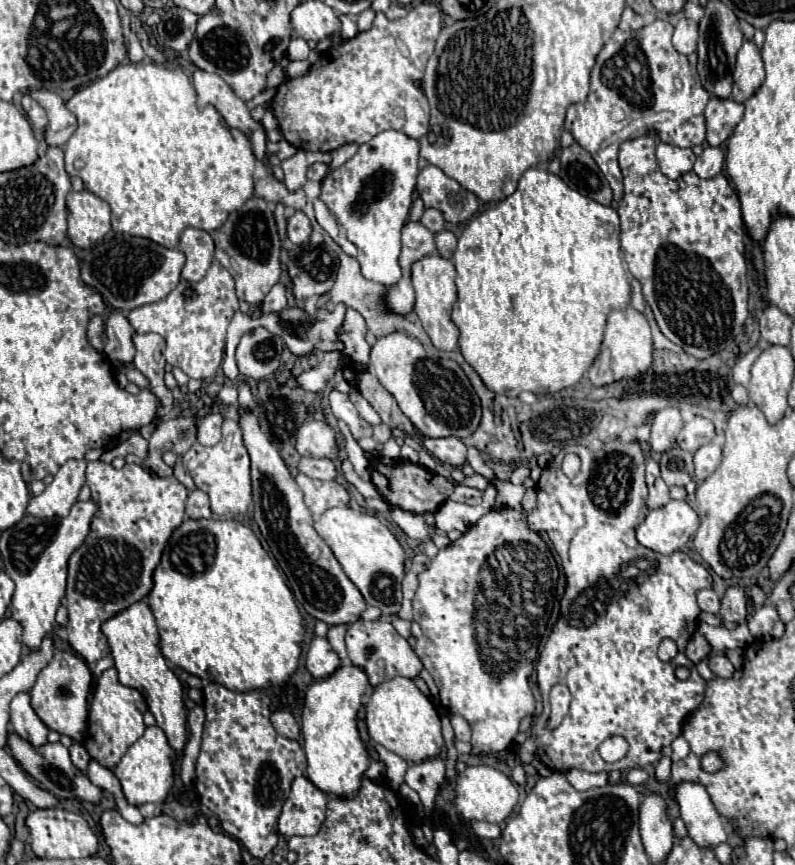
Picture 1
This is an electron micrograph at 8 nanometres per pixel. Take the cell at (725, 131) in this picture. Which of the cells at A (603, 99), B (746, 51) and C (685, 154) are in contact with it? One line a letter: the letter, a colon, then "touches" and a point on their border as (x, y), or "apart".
A: touches (704, 118)
B: touches (736, 101)
C: apart

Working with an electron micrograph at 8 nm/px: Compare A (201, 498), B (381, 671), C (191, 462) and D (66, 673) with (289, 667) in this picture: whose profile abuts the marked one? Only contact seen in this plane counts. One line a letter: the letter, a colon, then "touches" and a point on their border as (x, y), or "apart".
A: touches (199, 518)
B: apart
C: touches (226, 518)
D: apart

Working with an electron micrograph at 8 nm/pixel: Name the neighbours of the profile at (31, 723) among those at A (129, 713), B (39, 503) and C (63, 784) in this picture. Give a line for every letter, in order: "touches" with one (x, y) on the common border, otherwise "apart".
A: apart
B: apart
C: touches (27, 739)

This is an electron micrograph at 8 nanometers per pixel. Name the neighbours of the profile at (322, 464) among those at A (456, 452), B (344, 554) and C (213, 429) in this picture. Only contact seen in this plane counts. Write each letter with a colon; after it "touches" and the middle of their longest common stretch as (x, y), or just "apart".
A: apart
B: apart
C: apart

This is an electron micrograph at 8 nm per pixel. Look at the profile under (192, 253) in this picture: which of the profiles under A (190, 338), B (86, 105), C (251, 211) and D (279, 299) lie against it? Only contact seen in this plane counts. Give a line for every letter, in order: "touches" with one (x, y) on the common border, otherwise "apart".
A: touches (201, 279)
B: touches (193, 227)
C: touches (214, 246)
D: apart

